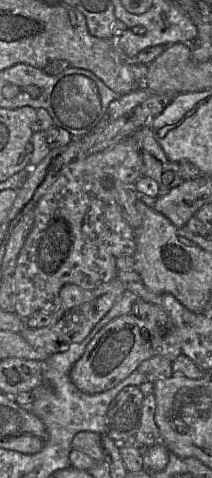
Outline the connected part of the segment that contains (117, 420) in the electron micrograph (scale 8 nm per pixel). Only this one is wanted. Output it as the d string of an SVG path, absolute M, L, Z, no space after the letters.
M126 386L111 401L107 412L107 436L116 443L134 442L140 427L144 395L138 386Z

